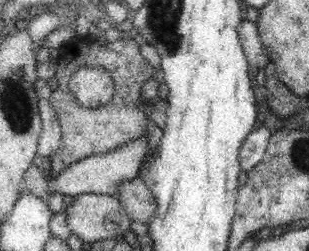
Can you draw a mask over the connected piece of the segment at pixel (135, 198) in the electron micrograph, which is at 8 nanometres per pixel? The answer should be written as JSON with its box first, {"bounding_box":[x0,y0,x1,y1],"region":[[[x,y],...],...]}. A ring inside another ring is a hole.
{"bounding_box":[116,178,157,224],"region":[[[133,178],[120,185],[116,196],[130,219],[150,224],[157,211],[157,202],[141,178]]]}

